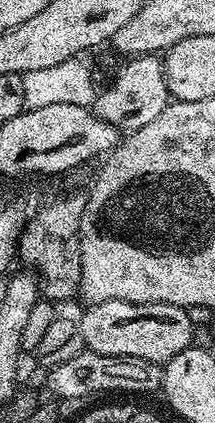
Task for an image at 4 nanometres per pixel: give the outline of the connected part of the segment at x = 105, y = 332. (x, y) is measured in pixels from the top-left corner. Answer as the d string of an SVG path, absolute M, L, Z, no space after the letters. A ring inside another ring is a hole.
M108 300L107 302L95 302L87 310L90 311L83 318L80 318L86 349L104 356L139 358L140 360L164 364L172 356L187 350L193 340L195 326L192 324L186 309L180 306L173 306L172 304L132 304L124 300Z

